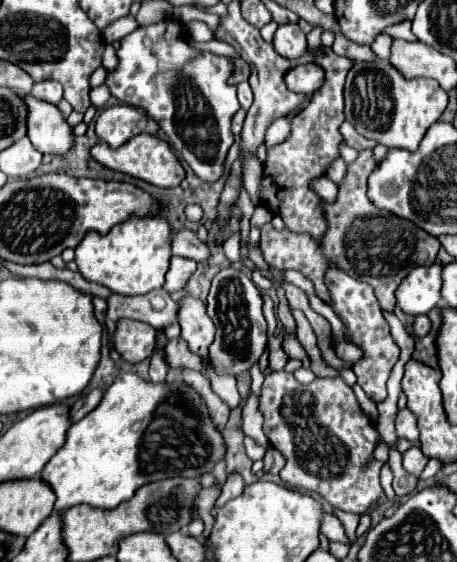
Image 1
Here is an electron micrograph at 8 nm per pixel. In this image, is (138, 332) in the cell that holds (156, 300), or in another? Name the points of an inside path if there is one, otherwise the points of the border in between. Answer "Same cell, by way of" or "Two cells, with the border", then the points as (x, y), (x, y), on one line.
Two cells, with the border (114, 348), (113, 333), (115, 332), (115, 327), (117, 327), (117, 321), (121, 319), (129, 318), (148, 323), (156, 330)

